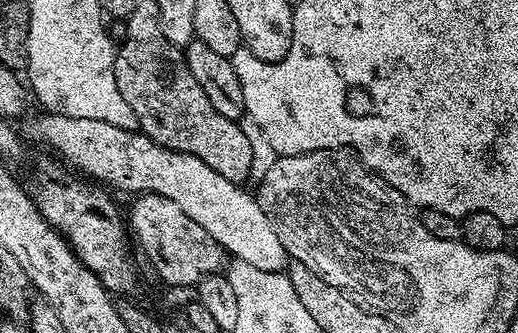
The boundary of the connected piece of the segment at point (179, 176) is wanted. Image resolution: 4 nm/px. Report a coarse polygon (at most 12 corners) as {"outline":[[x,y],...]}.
{"outline":[[49,110],[27,134],[103,185],[160,194],[223,253],[269,272],[286,251],[257,195],[96,118]]}

